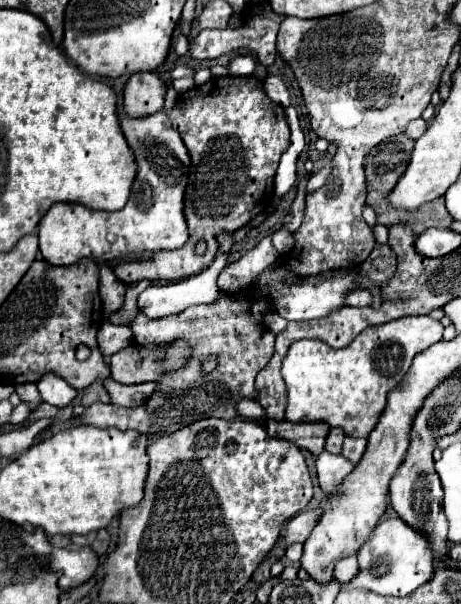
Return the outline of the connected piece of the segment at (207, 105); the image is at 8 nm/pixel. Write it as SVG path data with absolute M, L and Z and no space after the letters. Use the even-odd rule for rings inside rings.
M253 75L251 77L217 77L217 79L209 79L207 83L195 89L189 89L187 93L179 95L177 103L169 111L169 119L173 127L181 133L191 155L191 175L189 175L189 185L185 191L185 219L189 225L189 241L177 251L161 251L153 255L151 261L141 261L141 263L135 261L135 263L119 265L115 269L115 275L127 285L137 283L141 279L175 281L205 269L217 255L217 249L219 249L217 235L221 231L233 233L241 229L273 203L273 177L275 177L283 151L289 147L289 125L285 121L285 109L267 97L263 83ZM201 239L205 241L207 249L203 255L197 255L193 247Z

